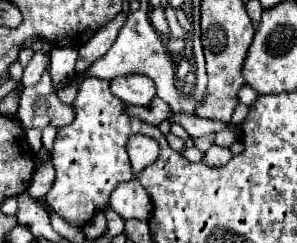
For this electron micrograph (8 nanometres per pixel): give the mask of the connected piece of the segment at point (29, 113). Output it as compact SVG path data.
M48 69L42 75L40 83L36 83L34 87L22 89L18 119L24 129L30 129L30 127L44 129L48 125L60 129L74 119L74 109L70 105L64 105L56 97Z

